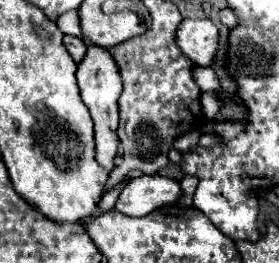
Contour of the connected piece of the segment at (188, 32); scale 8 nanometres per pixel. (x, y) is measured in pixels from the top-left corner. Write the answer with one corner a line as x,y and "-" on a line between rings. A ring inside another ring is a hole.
209,18
183,20
175,32
175,42
195,66
209,66
217,52
219,32

